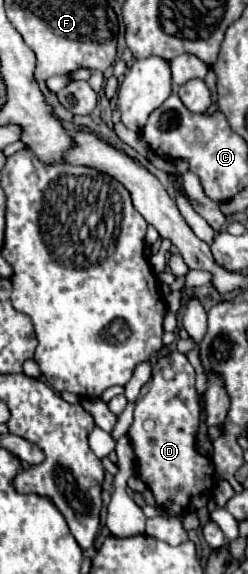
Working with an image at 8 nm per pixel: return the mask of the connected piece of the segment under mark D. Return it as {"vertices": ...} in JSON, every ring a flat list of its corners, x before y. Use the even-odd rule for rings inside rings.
{"vertices":[[172,351,156,361,152,367,150,381,140,389,134,409,134,423,128,429,128,437,136,455,138,477,146,483,156,499,156,507,162,511,160,517,146,521,146,535,178,545,188,541,188,533,182,527,182,515,188,511,194,495,204,495,214,487,214,469,208,457,196,451,196,433,200,425,200,401,194,387,194,367,186,355],[162,371,174,371,174,377,166,381]]}

